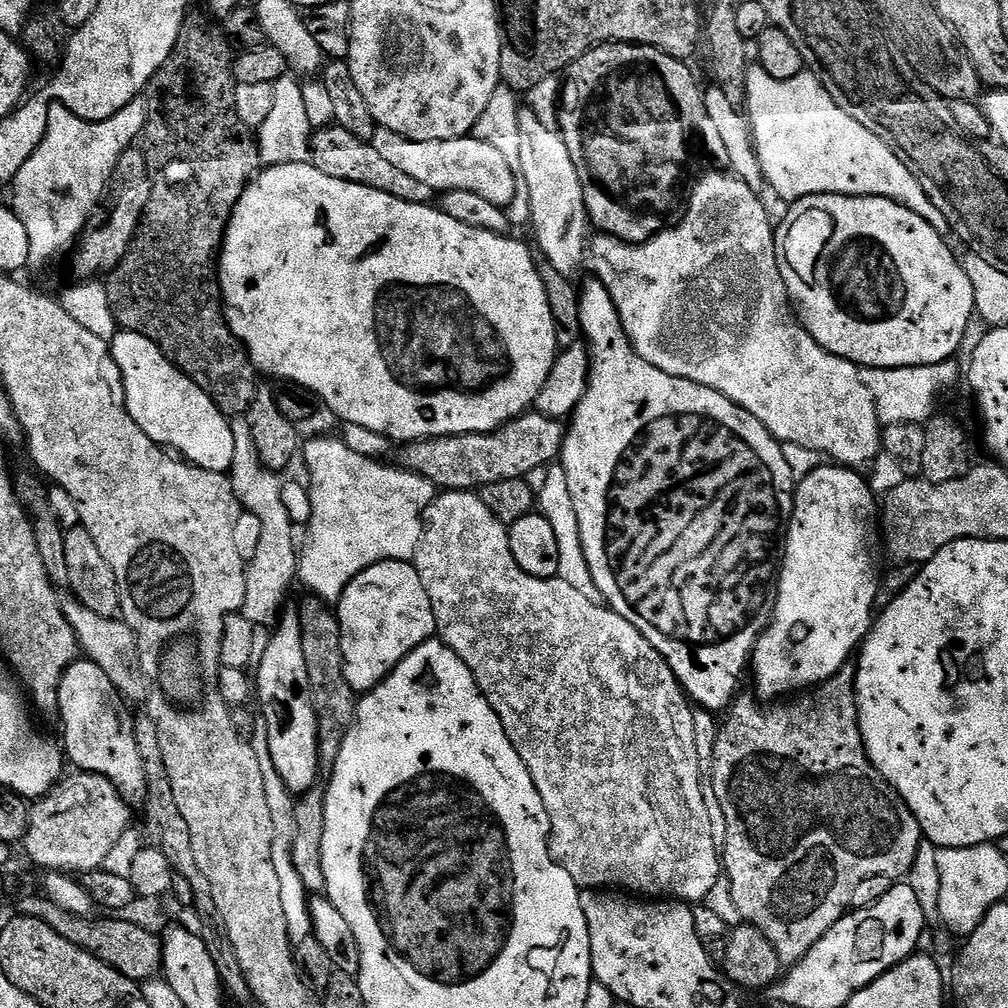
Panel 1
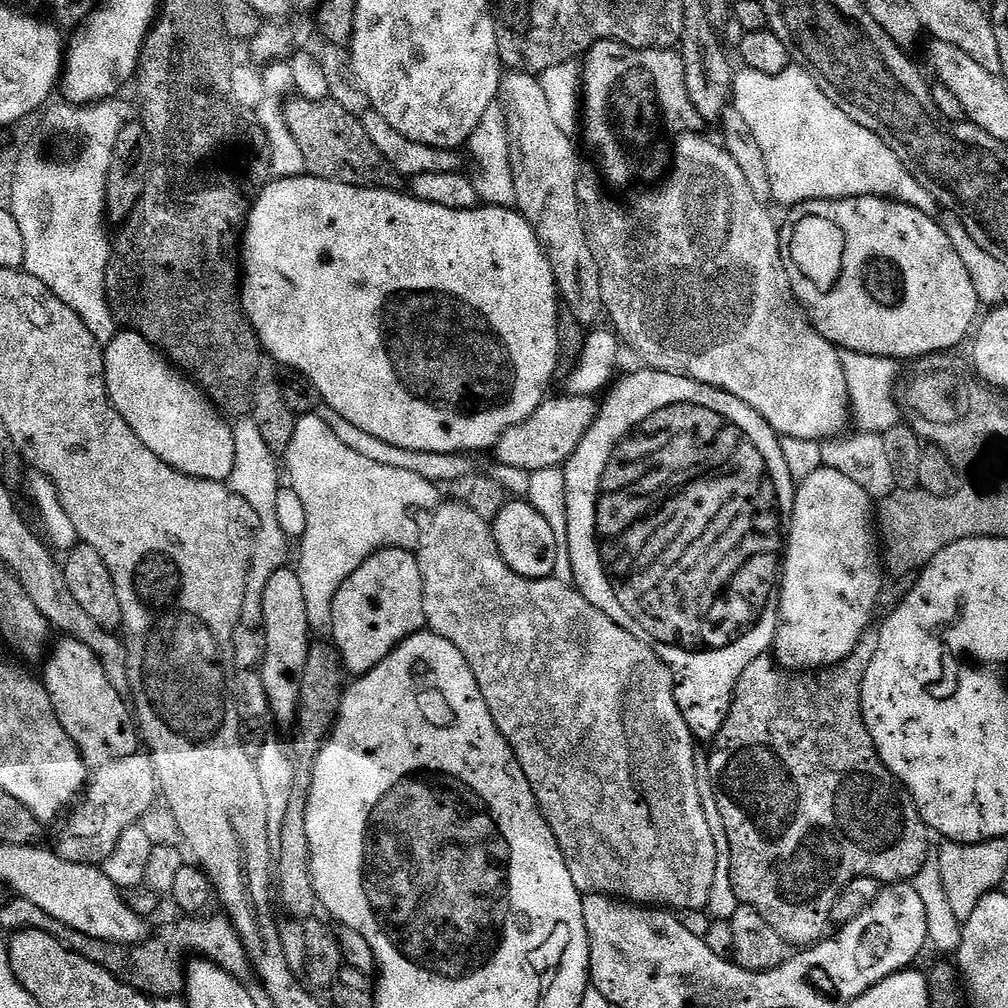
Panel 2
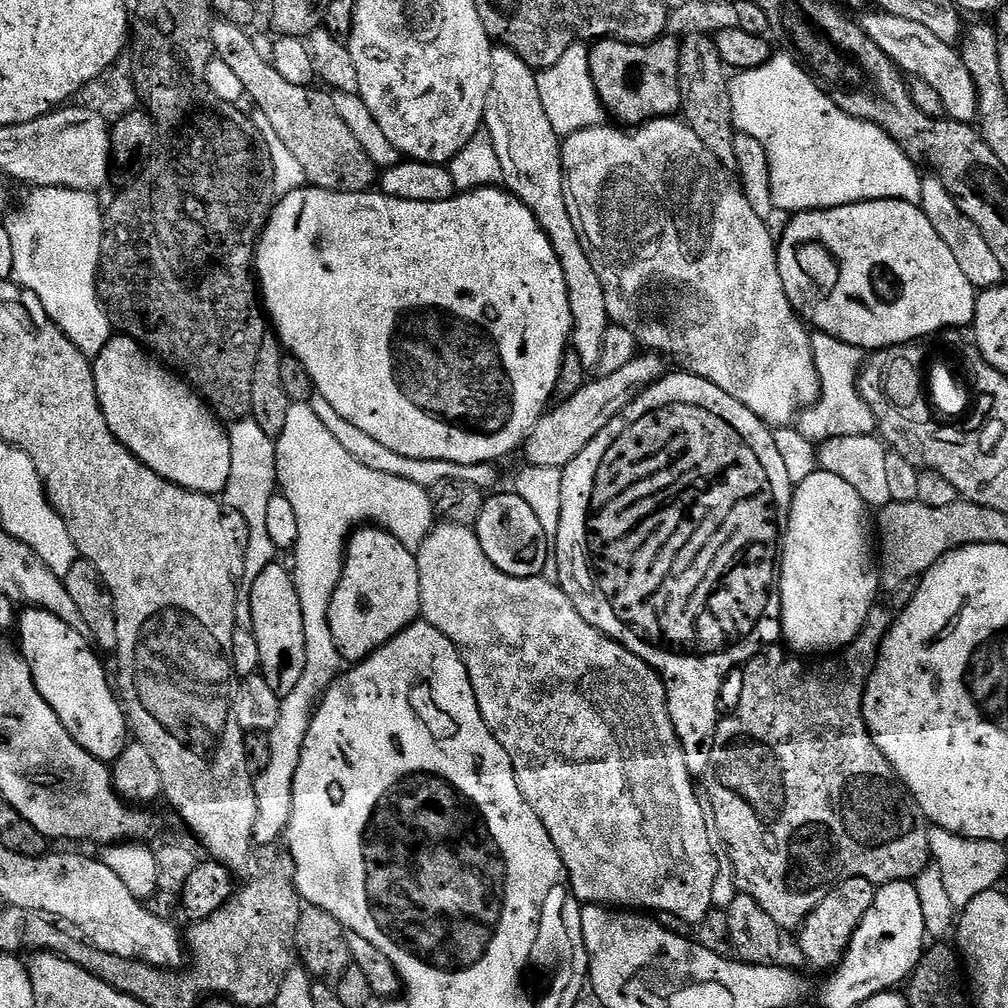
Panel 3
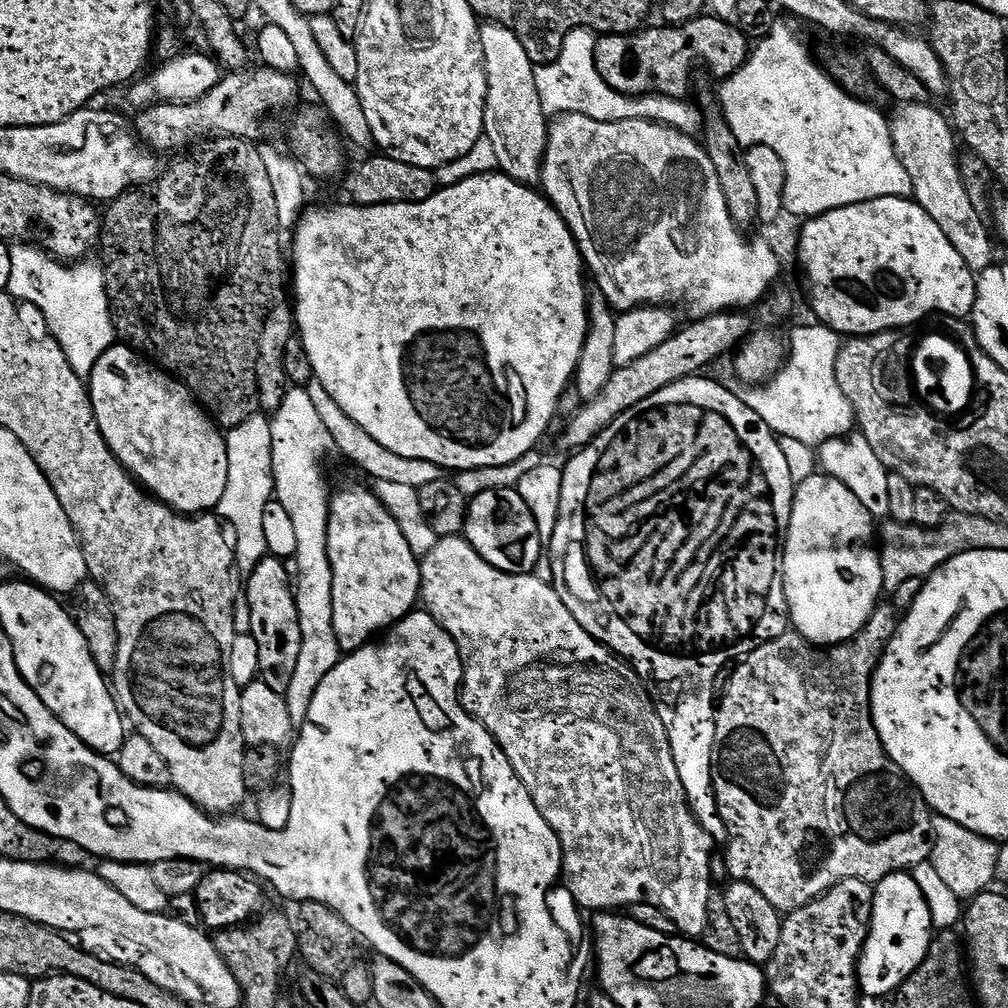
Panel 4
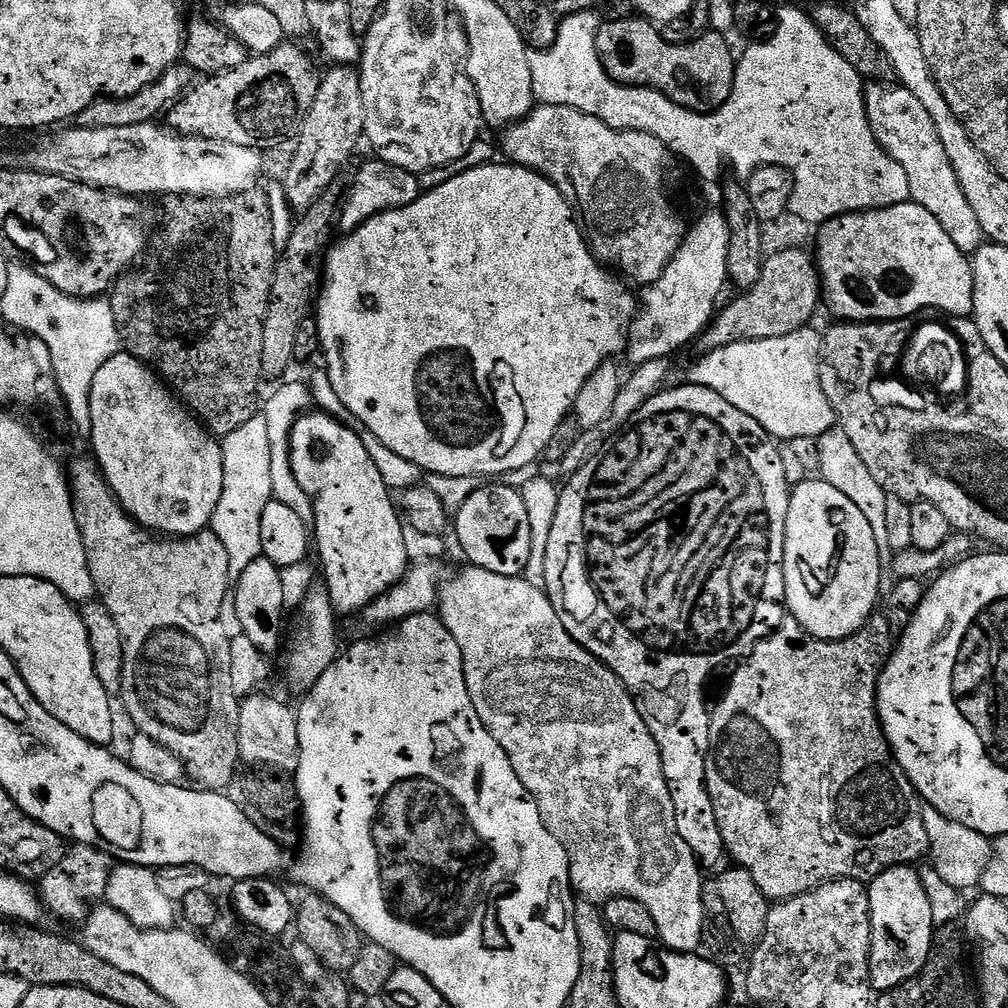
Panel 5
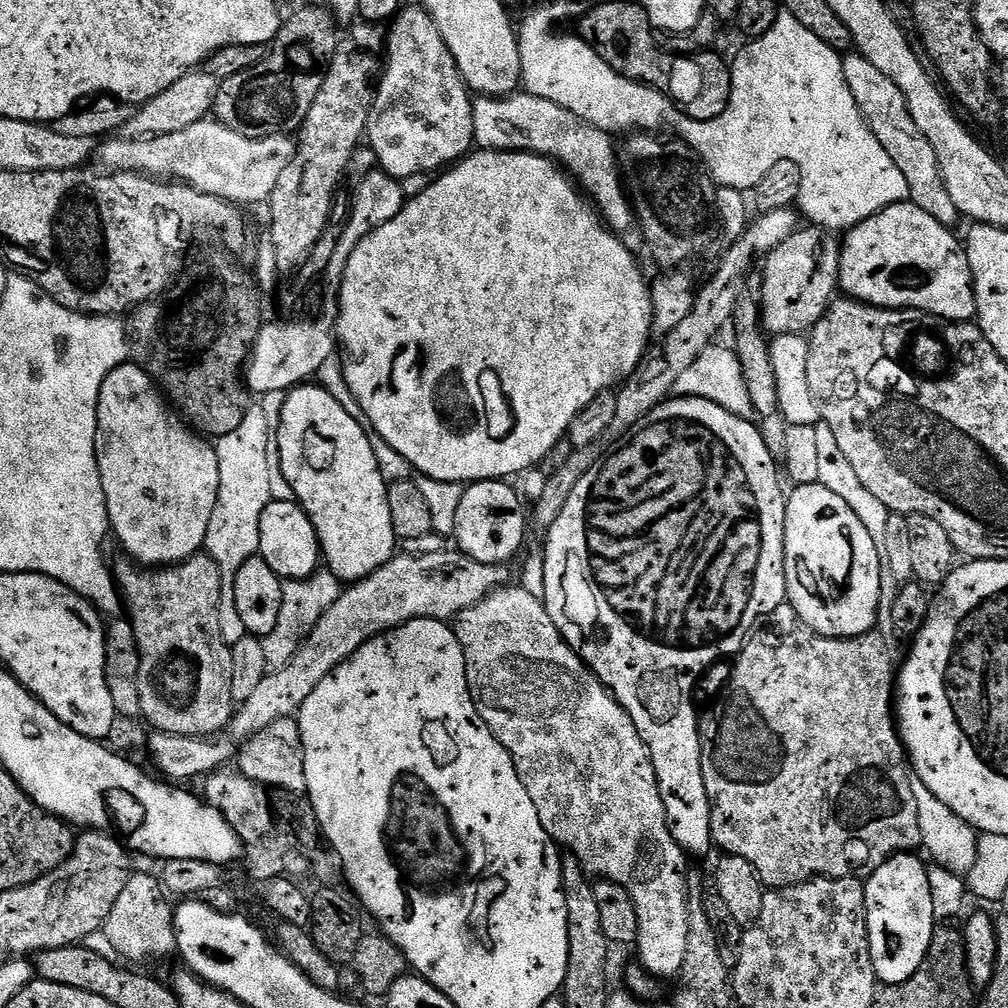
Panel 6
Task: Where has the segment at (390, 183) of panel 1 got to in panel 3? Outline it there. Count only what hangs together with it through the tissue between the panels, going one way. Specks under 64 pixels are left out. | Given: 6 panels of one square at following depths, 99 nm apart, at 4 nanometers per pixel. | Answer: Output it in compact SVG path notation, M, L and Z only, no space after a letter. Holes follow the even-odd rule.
M217 19L213 23L212 51L215 59L226 62L238 77L238 82L242 82L245 97L256 103L257 110L280 139L281 146L296 159L311 187L331 192L366 192L373 187L372 160L366 150L362 150L358 138L354 138L354 133L346 127L346 122L342 122L338 110L334 110L332 96L327 91L286 82L271 59L260 53L259 46L238 25L228 20Z

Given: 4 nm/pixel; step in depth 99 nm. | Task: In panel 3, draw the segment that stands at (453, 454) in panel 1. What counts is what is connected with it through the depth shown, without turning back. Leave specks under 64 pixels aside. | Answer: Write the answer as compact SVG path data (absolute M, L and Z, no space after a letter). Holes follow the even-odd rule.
M645 351L638 354L622 370L614 370L614 374L605 376L597 375L596 381L586 382L572 398L557 403L551 410L545 411L538 423L533 426L531 434L522 445L525 461L534 466L554 466L555 468L565 468L634 398L638 398L652 384L657 384L666 374L665 357L658 352Z

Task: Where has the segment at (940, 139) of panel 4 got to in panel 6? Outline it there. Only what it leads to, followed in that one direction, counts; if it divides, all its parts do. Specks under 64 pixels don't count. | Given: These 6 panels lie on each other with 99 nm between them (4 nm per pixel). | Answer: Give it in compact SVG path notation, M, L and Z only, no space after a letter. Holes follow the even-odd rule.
M848 54L843 57L846 86L850 86L850 94L854 94L854 102L858 102L858 110L870 126L874 138L882 142L882 150L894 158L894 166L902 170L906 178L906 186L911 203L917 204L930 218L940 224L956 226L962 220L959 210L954 206L954 201L946 191L942 182L942 174L938 170L938 158L934 158L934 146L926 142L922 130L914 126L914 118L910 118L910 106L906 106L906 98L902 98L902 90L878 70L878 66L870 66L865 56Z

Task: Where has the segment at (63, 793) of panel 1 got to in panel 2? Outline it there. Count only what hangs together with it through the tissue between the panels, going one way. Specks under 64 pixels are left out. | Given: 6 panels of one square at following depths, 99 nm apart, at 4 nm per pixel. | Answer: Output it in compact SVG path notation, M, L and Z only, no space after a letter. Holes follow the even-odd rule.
M137 754L115 760L113 764L99 765L89 775L78 803L59 825L60 833L57 834L54 845L56 855L66 862L103 865L104 860L110 858L114 846L118 846L118 838L122 838L130 826L140 824L143 816L155 806L156 800L158 804L151 756Z

